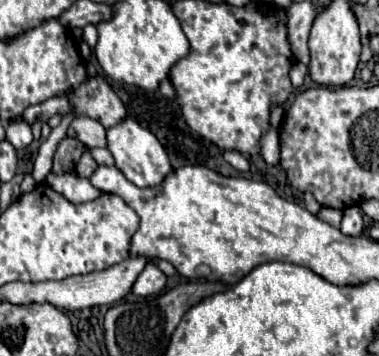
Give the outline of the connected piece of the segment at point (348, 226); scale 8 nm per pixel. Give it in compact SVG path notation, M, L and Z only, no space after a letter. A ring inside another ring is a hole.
M348 207L344 209L344 219L342 219L342 225L340 225L340 231L344 235L350 235L350 237L356 237L362 233L362 215L360 215L360 209L358 207Z

